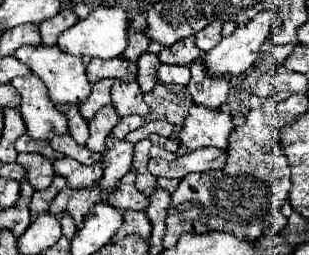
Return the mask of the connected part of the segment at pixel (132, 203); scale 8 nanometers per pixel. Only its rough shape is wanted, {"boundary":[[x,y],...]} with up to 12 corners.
{"boundary":[[135,171],[125,175],[107,201],[121,211],[145,211],[149,197],[137,191]]}

